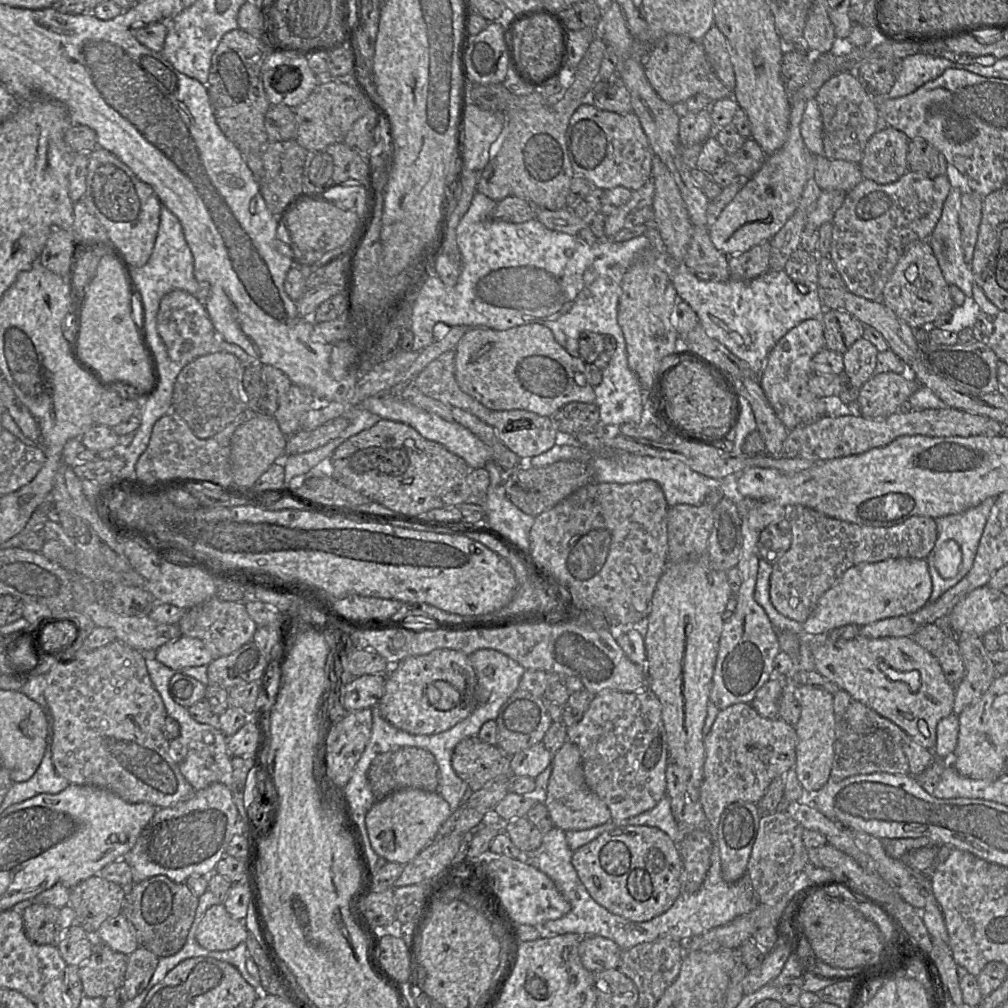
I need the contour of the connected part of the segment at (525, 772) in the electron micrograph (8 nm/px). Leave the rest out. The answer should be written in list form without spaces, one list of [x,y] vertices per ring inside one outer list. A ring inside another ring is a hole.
[[[537,743],[510,757],[512,775],[528,776],[535,779],[549,765],[552,765],[553,754],[543,743]]]

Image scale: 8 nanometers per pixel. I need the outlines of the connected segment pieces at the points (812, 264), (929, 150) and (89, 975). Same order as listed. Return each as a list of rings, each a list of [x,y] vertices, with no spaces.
[[[801,247],[790,255],[784,271],[796,284],[802,284],[808,291],[815,290],[818,284],[818,256],[808,253]]]
[[[911,139],[907,152],[908,171],[931,177],[945,175],[947,162],[943,154],[924,139]]]
[[[95,941],[92,954],[79,966],[84,995],[106,997],[120,989],[125,980],[128,956]]]

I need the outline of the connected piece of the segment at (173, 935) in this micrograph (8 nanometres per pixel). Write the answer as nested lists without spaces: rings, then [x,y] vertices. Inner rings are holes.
[[[155,876],[126,887],[122,913],[134,928],[140,947],[156,956],[168,957],[178,953],[186,943],[195,920],[199,898],[185,883],[176,883],[166,876]]]

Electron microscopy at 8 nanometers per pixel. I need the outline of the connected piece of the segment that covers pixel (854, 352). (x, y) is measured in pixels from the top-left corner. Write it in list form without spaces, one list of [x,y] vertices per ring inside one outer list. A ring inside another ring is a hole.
[[[858,339],[844,354],[844,375],[860,389],[874,374],[879,351],[867,339]]]

